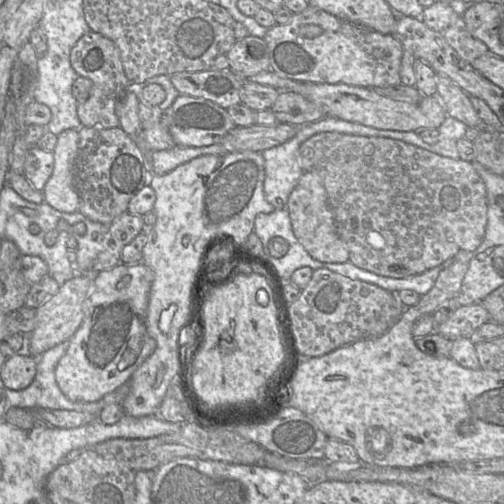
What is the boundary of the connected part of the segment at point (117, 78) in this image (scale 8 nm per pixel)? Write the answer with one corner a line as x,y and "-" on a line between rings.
90,31
83,35
70,53
70,63
75,72
93,82
88,99
78,103
77,115
83,127
116,128
119,118
116,113
117,103
131,88
120,57
119,48
109,38

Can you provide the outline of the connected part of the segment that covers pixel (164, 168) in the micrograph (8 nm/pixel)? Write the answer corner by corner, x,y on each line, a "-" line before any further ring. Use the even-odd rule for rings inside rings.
221,143
201,147
183,147
176,145
171,149
153,151
153,173
156,175
164,175
177,166
199,156
223,154
225,152
227,152
227,150

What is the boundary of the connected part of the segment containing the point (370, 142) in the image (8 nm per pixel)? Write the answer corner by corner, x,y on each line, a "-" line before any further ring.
339,132
317,133
299,147
299,164
303,171
317,174
323,181
328,203
333,212
335,226
349,251
349,261
355,266
391,278
407,278
440,265
461,250
474,252
482,243
487,225
487,191
480,175
471,162
445,157
401,140
385,137
366,137

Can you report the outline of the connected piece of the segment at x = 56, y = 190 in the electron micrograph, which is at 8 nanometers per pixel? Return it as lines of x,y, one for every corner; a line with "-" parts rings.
77,129
64,130
57,136
53,172
42,191
44,201
60,212
74,213
79,209
79,196
75,189
78,144

